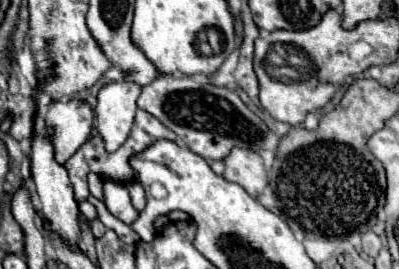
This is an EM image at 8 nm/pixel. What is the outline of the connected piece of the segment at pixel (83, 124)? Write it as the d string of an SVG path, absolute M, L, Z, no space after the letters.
M68 100L68 102L54 102L46 114L46 126L52 128L50 142L54 146L54 158L58 164L64 164L90 136L94 124L92 108L82 100Z

